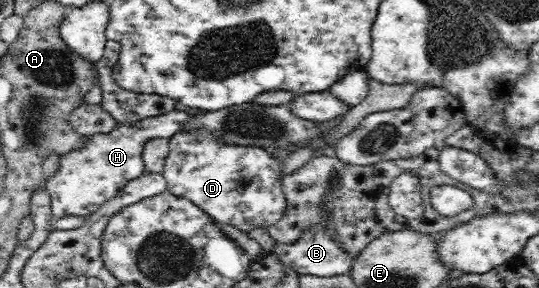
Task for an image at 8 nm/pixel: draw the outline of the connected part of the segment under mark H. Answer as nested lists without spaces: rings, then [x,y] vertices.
[[[171,111],[165,115],[146,117],[133,125],[117,125],[109,133],[97,133],[87,138],[80,149],[70,151],[59,158],[57,171],[44,178],[45,188],[50,195],[53,218],[66,216],[91,216],[103,203],[113,199],[131,179],[143,175],[146,167],[140,160],[145,145],[151,139],[171,139],[182,131],[191,117],[186,111]]]

